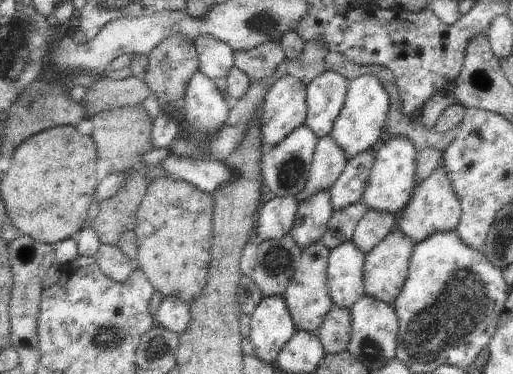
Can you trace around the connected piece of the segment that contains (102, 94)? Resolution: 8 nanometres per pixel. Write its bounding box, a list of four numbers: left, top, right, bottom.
[81,75,150,118]

